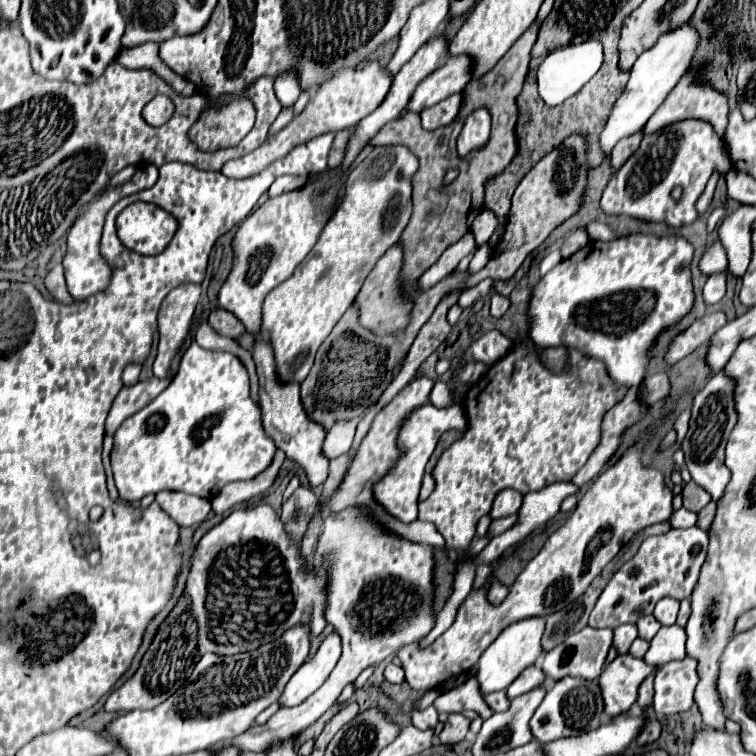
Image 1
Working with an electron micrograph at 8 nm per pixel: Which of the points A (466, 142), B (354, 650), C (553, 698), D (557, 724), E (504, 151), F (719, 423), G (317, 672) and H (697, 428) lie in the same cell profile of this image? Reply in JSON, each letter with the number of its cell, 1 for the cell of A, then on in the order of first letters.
{"A":1,"B":2,"C":3,"D":3,"E":4,"F":5,"G":6,"H":5}

